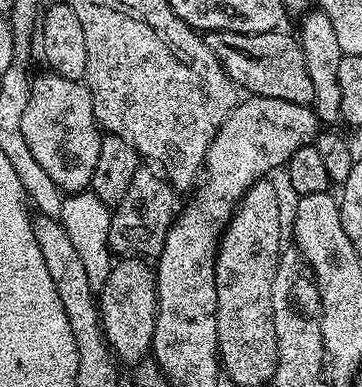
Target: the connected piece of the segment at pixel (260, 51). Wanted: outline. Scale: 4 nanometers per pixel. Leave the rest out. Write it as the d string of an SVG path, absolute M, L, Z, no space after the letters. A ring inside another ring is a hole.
M285 31L275 33L221 33L205 32L204 43L210 47L214 59L224 69L233 85L245 94L270 99L286 99L286 103L311 105L314 99L314 83L310 83L310 71L306 71L306 59L299 40Z

